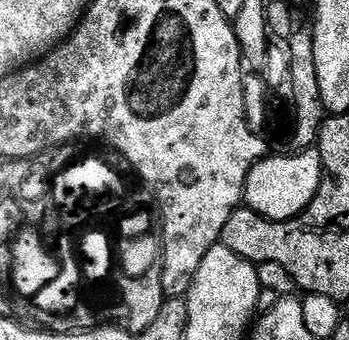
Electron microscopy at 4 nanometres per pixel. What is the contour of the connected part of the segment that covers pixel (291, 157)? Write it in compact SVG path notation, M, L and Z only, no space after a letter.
M316 148L291 154L265 155L253 166L244 187L247 207L268 220L293 220L301 216L318 194L320 182L324 179L324 162Z

